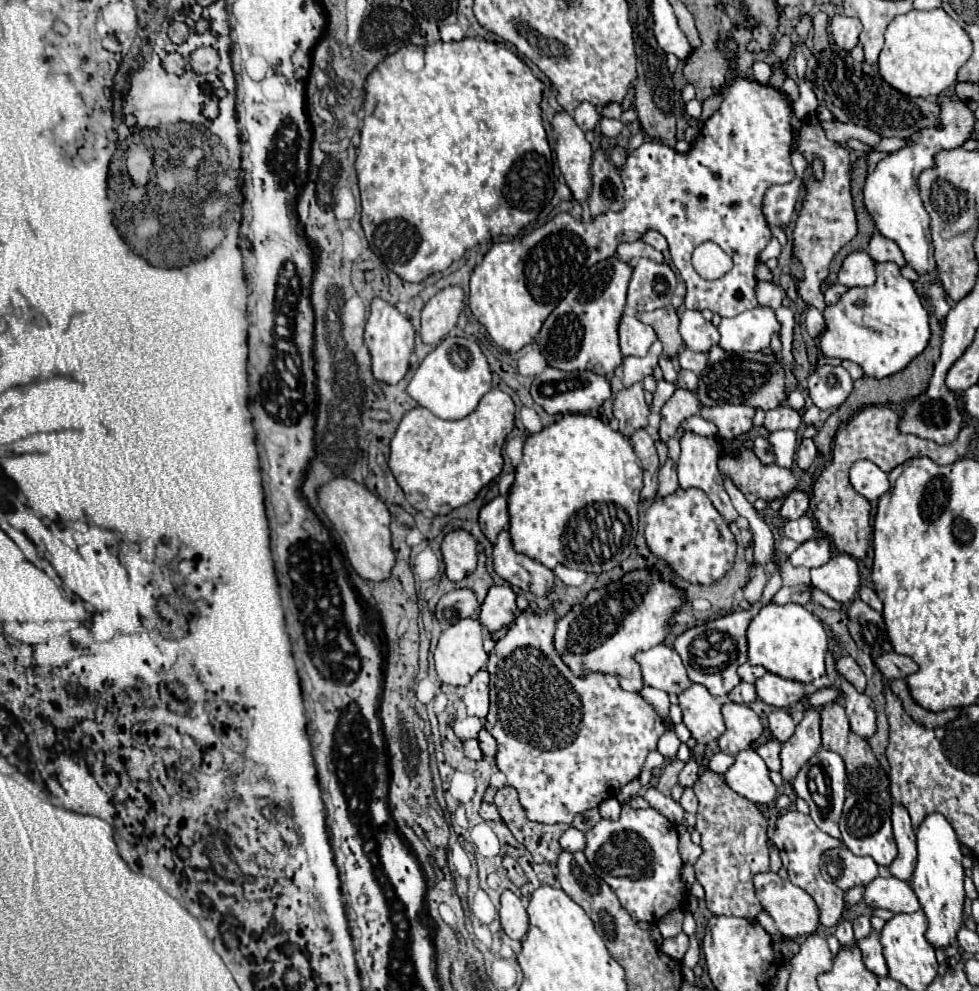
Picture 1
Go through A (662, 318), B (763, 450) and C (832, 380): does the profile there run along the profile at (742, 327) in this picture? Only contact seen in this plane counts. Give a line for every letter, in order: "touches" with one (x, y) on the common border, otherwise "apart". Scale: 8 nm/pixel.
A: apart
B: apart
C: apart

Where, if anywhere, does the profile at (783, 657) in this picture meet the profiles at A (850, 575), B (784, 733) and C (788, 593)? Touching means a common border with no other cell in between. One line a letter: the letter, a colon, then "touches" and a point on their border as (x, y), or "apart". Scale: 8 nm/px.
A: apart
B: apart
C: touches (787, 603)

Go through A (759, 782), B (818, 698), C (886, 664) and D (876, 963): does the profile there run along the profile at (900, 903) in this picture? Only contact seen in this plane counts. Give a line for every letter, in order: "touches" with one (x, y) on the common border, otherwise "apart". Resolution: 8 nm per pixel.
A: apart
B: apart
C: apart
D: apart

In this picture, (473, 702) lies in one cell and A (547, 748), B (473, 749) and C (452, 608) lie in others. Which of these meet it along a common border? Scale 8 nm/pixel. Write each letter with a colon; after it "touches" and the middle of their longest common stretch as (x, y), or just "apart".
A: touches (489, 691)
B: apart
C: apart

